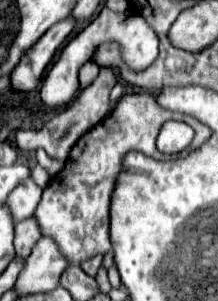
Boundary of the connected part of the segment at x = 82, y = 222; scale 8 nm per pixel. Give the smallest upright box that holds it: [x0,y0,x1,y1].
[34,92,202,264]

